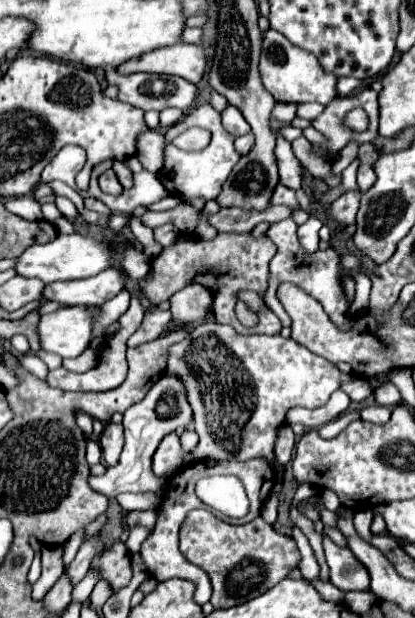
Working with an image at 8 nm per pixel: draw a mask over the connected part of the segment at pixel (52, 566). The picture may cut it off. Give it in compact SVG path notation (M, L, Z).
M42 548L42 576L38 582L32 586L32 600L42 600L46 590L54 586L54 582L62 576L64 566L62 566L62 550L60 548Z

